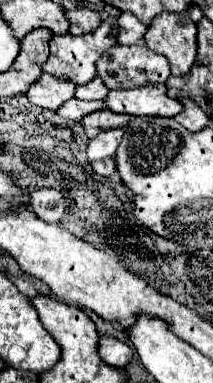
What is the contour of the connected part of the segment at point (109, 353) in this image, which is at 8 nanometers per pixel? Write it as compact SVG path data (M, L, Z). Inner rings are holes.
M100 337L98 341L98 355L102 357L102 361L110 367L126 367L126 363L132 359L132 347L114 339L114 337Z

